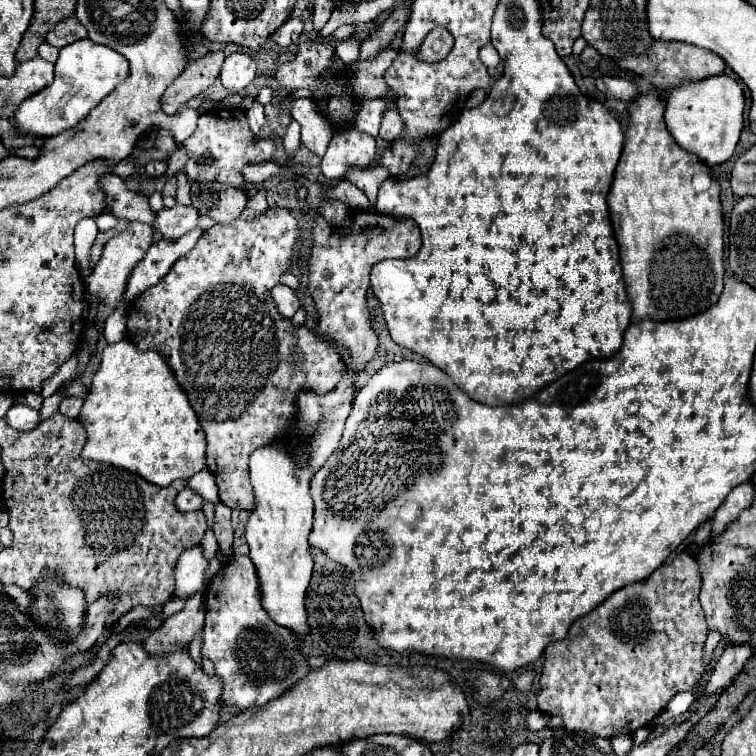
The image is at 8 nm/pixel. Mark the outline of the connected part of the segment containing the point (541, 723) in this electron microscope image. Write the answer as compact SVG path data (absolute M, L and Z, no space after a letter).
M540 710L531 711L526 717L526 728L530 731L537 731L547 728L550 717L542 713Z

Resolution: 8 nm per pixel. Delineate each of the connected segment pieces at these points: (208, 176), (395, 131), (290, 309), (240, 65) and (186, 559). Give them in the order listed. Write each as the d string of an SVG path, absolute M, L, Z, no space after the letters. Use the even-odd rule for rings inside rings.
M212 109L198 117L198 127L194 135L184 143L190 159L186 163L188 181L222 181L236 189L246 189L246 181L240 175L240 169L250 163L262 163L270 159L276 151L272 139L254 141L244 111L240 109Z
M396 105L392 109L388 109L382 117L382 125L380 125L380 135L386 143L392 143L396 139L402 137L402 131L404 131L404 123L402 123L402 117L396 109Z
M276 285L276 287L272 289L272 299L274 299L274 303L276 303L278 309L280 309L280 313L282 313L286 319L290 319L290 317L300 309L298 297L296 297L294 291L292 291L290 287L286 287L286 285Z
M240 51L228 55L222 65L222 71L220 71L222 85L232 93L244 91L244 87L248 87L254 77L256 77L254 59L246 53L240 53Z
M200 545L186 549L180 555L178 565L174 569L174 577L176 577L174 593L178 599L190 599L198 589L202 589L206 567L208 567L208 561L204 559Z

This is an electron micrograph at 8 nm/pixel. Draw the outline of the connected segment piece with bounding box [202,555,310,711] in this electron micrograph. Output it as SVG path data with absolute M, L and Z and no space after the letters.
M234 555L220 567L206 591L202 655L214 663L216 673L222 677L222 705L238 707L240 711L260 707L300 681L310 667L304 663L294 639L296 635L276 625L260 605L258 577L250 557Z

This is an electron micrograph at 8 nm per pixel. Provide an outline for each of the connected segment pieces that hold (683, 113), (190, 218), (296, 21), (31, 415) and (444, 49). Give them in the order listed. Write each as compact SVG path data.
M716 75L716 77L696 81L692 85L682 83L678 89L664 91L664 93L666 93L666 111L664 111L666 127L682 149L698 155L710 167L720 165L734 155L736 143L738 143L742 127L744 127L744 95L742 95L742 87L738 85L736 79L732 79L728 75Z
M176 203L170 209L162 209L156 215L156 223L154 229L158 229L164 239L176 239L188 231L192 231L198 225L198 209L194 209L192 205L180 205Z
M290 17L282 27L276 29L276 33L272 35L272 39L282 45L282 47L288 47L292 43L298 41L298 37L304 33L304 21L300 17Z
M14 403L6 417L8 417L10 427L14 427L18 431L32 431L40 423L40 411L32 409L32 407L24 405L24 403Z
M432 29L420 45L420 61L442 61L454 45L452 35L446 29Z

